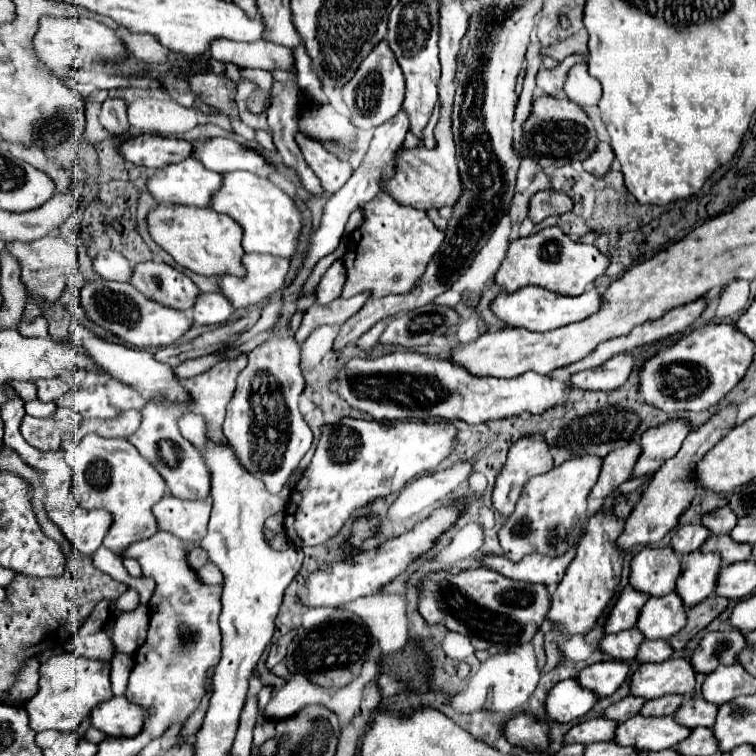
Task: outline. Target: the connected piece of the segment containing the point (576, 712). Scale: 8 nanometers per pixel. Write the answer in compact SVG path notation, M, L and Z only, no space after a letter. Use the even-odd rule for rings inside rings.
M564 679L550 689L546 699L546 713L560 723L568 723L584 717L598 701L600 697L582 687L578 679Z

